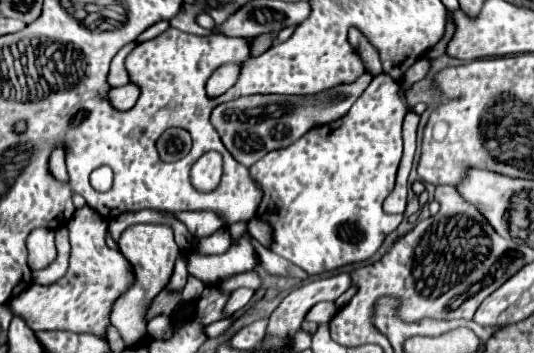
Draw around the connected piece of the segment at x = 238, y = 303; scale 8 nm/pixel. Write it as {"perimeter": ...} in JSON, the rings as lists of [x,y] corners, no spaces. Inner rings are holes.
{"perimeter":[[[238,288],[238,290],[234,290],[232,296],[230,296],[230,300],[228,300],[228,304],[226,304],[226,316],[232,316],[236,310],[244,308],[248,304],[248,300],[252,298],[252,294],[254,294],[254,290],[250,290],[250,288]]]}

